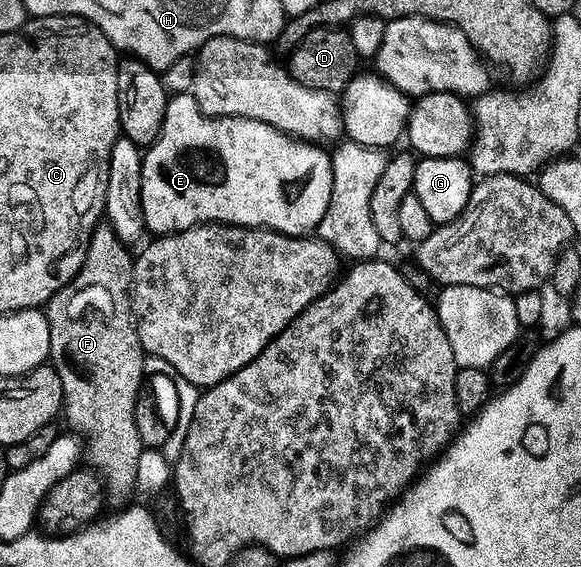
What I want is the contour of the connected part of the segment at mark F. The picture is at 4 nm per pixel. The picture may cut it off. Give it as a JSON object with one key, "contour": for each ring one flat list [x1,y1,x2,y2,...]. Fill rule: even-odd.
{"contour":[[103,220,96,226,93,236,89,240,89,248,85,252,85,260,81,264,81,268,77,272,77,276,73,276,73,280,69,280,69,284,62,286,59,291,47,301,45,313,47,315,47,323,49,324,49,340,51,341,51,357,50,365,54,366,57,376,61,376,61,388,63,389,63,405,65,407,65,418,67,414,67,422,72,426,74,433,80,439,85,440,85,462,90,469,94,470,100,478,103,479,105,494,108,499,111,498,115,502,126,503,131,493,136,493,137,487,137,460,141,460,141,452,145,447,141,444,141,436,137,436,137,423,133,421,133,408,137,404,137,396,140,390,145,386,144,359,145,351,143,345,139,342,139,337,135,331,135,320,131,312,131,267,133,265,133,254,128,243,123,242,117,232,113,232,111,223]]}

